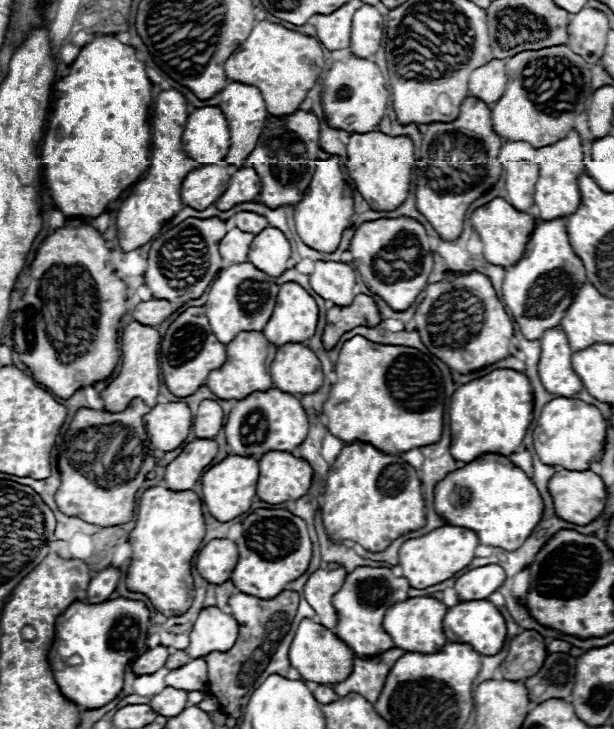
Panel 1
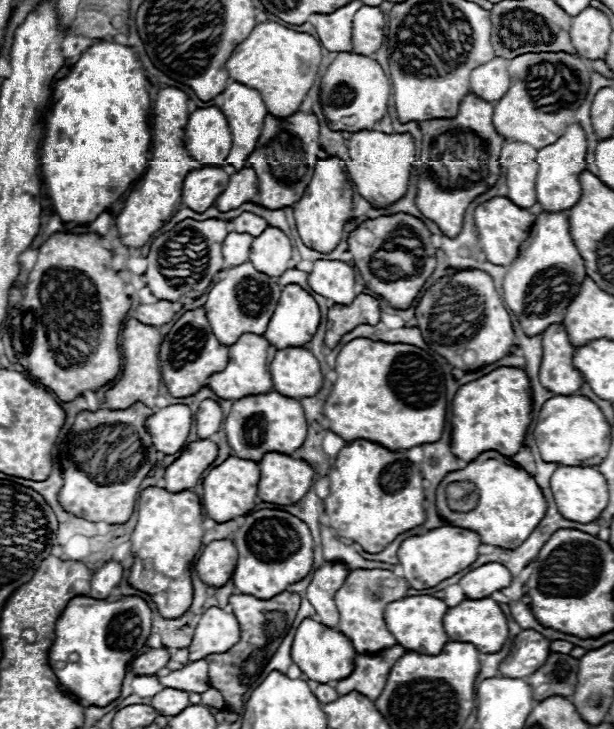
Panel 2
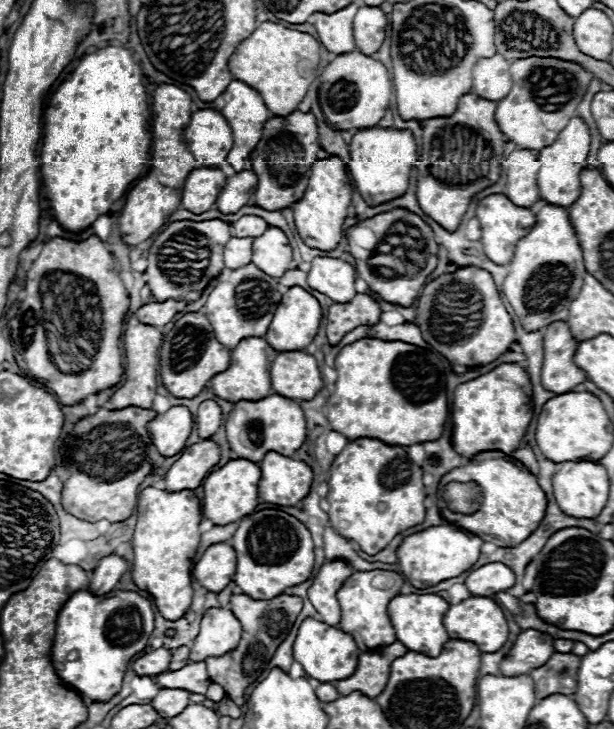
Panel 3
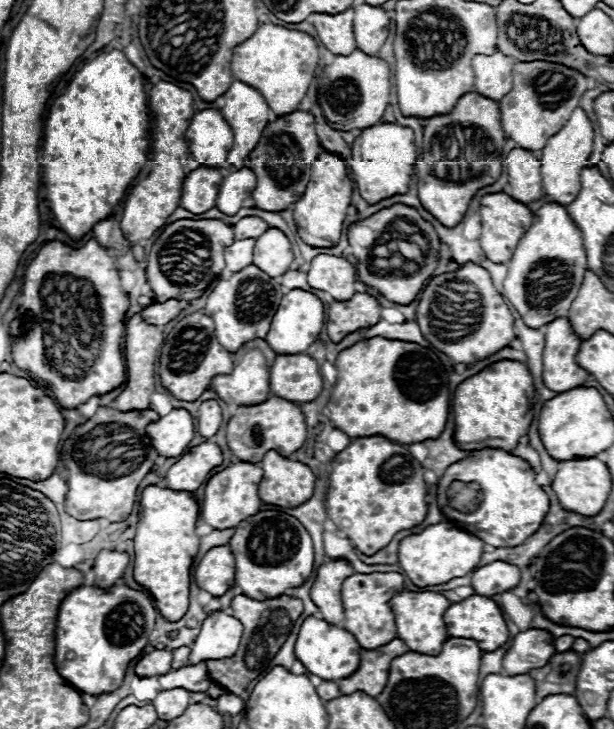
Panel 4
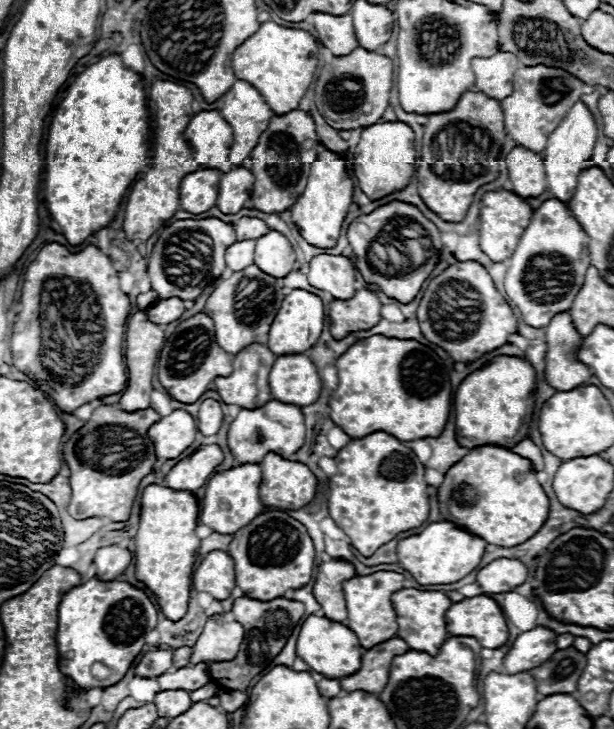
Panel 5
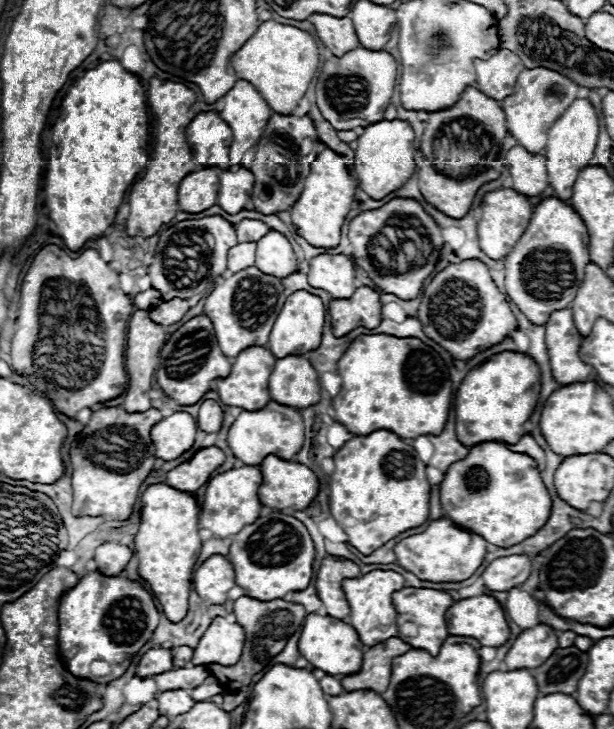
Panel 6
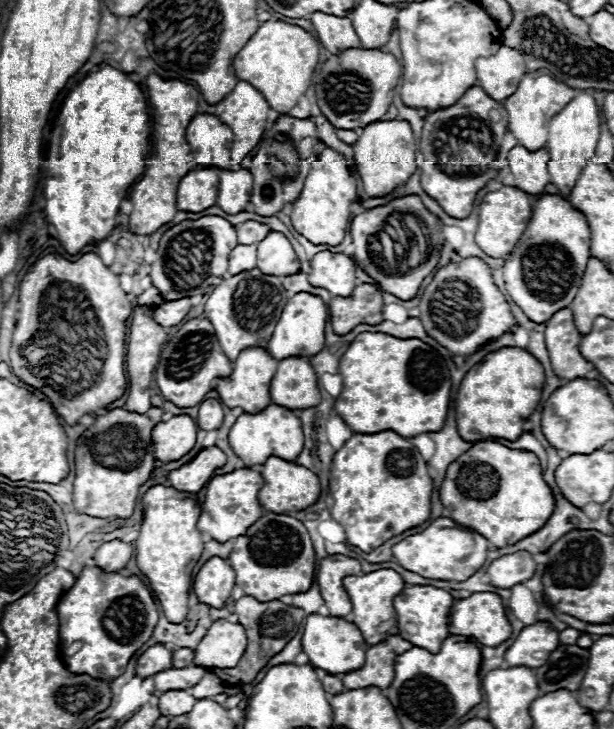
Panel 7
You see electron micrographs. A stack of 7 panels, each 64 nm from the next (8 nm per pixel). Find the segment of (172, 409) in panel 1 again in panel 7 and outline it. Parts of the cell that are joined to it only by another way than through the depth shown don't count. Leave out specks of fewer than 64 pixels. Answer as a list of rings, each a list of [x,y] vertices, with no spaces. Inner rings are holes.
[[[182,414],[174,416],[168,422],[160,422],[152,430],[152,442],[154,442],[154,458],[166,462],[180,460],[184,454],[188,454],[196,444],[196,422]]]

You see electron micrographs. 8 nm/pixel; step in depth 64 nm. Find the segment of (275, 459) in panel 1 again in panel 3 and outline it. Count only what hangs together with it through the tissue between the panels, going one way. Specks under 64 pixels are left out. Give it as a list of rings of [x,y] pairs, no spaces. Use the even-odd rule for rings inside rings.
[[[270,452],[258,466],[262,470],[258,484],[258,496],[262,502],[294,506],[310,494],[314,474],[304,462]]]

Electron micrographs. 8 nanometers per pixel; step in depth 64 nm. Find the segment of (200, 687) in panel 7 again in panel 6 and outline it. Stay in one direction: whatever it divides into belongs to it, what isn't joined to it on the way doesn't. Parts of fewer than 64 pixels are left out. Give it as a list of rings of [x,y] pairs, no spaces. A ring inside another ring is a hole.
[[[208,676],[200,686],[196,686],[196,688],[190,690],[190,696],[196,702],[200,702],[200,700],[208,700],[210,696],[216,696],[216,694],[222,694],[222,692],[224,692],[222,684],[214,676]]]

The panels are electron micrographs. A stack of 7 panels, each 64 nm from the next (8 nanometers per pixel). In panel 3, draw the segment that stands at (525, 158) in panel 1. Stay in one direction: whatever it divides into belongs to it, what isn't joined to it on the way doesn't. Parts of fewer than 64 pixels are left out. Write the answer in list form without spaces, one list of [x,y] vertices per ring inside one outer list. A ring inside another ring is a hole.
[[[515,149],[507,155],[503,155],[501,175],[506,176],[506,192],[512,202],[518,202],[518,206],[532,206],[540,200],[538,190],[538,164],[536,150]]]

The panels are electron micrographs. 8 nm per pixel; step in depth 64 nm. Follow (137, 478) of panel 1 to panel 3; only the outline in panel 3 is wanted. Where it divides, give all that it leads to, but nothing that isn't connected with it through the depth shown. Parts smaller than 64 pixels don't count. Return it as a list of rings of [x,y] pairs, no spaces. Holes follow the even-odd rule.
[[[136,406],[124,410],[100,408],[94,416],[82,418],[74,426],[60,446],[62,466],[70,470],[70,478],[64,482],[66,490],[62,490],[62,506],[66,512],[88,522],[122,522],[132,516],[138,486],[160,458],[146,432],[146,424],[154,418],[154,410]]]

